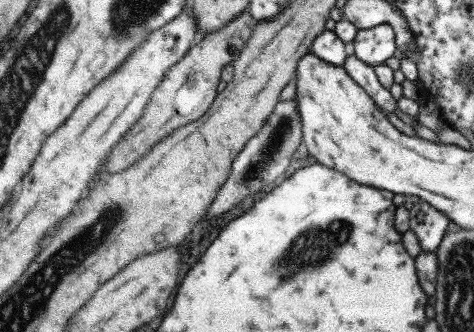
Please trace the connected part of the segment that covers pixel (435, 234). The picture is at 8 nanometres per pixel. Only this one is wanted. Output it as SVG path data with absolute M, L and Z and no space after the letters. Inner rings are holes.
M419 201L409 212L409 230L416 235L421 253L436 251L447 229L448 219L427 202Z

